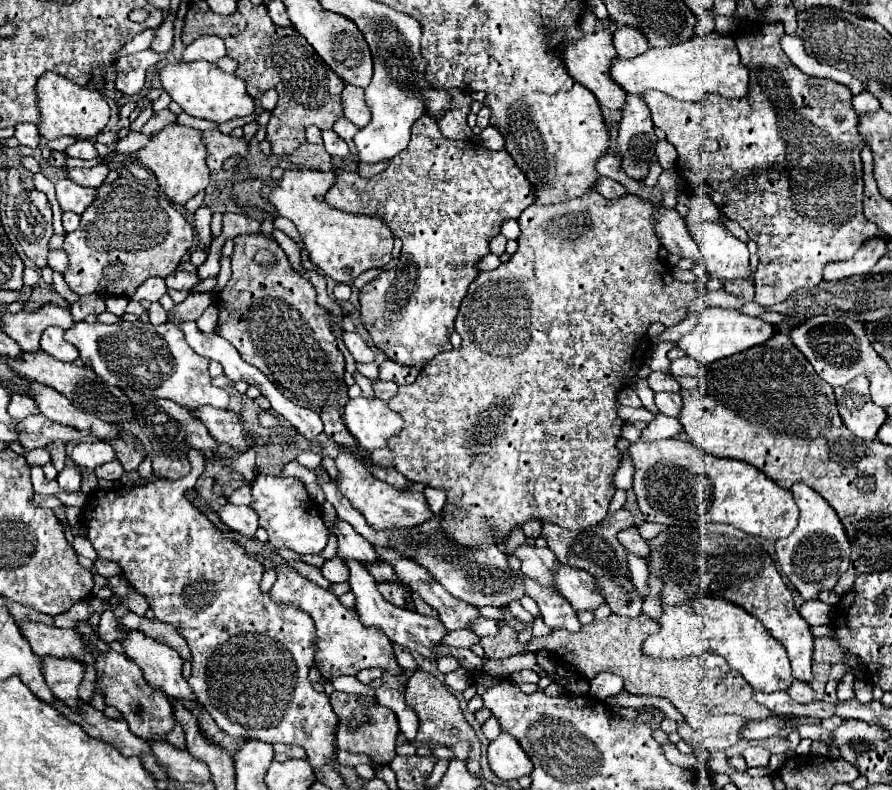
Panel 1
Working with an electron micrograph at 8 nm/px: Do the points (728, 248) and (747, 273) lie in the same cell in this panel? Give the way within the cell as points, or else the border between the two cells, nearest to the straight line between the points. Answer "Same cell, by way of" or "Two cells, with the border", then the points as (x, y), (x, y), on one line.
Same cell, by way of (739, 261)

